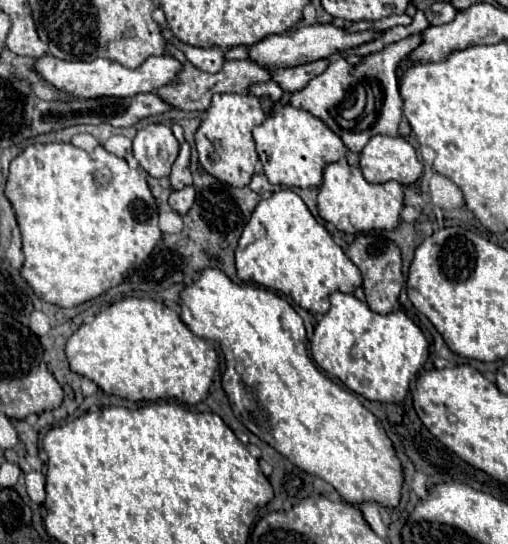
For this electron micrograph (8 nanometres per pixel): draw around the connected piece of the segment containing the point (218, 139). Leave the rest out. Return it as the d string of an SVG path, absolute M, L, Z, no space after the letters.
M217 94L213 96L211 108L207 110L207 118L195 132L195 148L199 154L199 164L203 170L217 180L233 186L243 188L251 182L257 152L253 142L253 128L265 122L265 112L259 104L259 98L253 94Z

